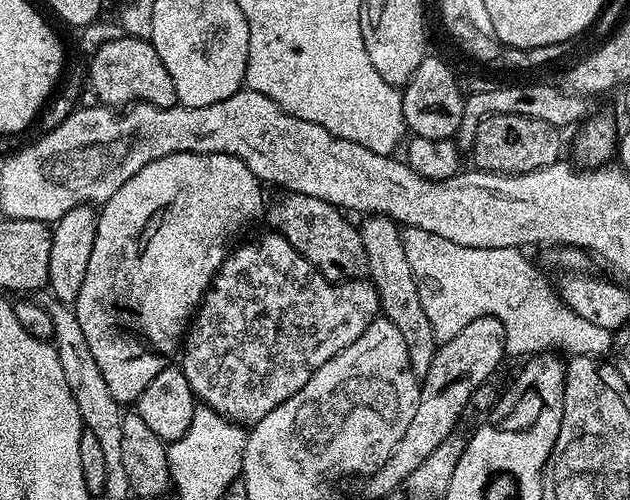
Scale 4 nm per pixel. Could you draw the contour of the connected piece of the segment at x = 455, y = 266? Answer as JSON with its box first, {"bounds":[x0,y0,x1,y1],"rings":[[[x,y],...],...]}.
{"bounds":[404,227,614,357],"rings":[[[418,227],[408,228],[404,232],[405,252],[413,260],[413,276],[419,285],[419,301],[423,301],[423,309],[427,309],[427,317],[431,321],[433,336],[438,344],[451,341],[459,329],[467,329],[475,317],[495,317],[505,327],[506,348],[521,347],[522,356],[532,357],[538,353],[547,353],[552,349],[566,356],[592,355],[605,357],[614,350],[614,332],[599,329],[599,325],[591,325],[591,321],[579,317],[562,304],[558,292],[545,281],[544,277],[529,264],[524,250],[515,247],[488,247],[487,249],[471,249],[463,245],[455,245],[455,241],[447,241],[443,237],[435,237]]]}

